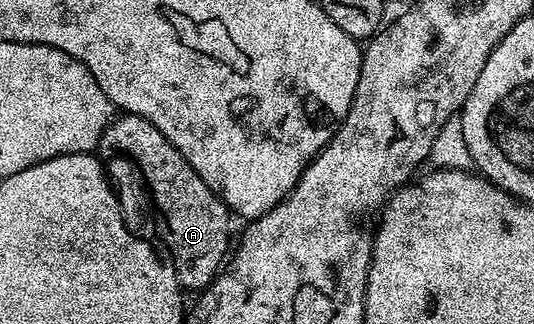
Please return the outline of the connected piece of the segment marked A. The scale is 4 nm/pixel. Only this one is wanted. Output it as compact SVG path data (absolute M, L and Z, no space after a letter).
M123 113L112 119L101 137L97 151L100 156L124 155L139 170L151 194L155 227L167 246L166 254L175 267L180 288L188 292L202 292L220 274L233 243L232 216L225 204L215 196L213 189L209 189L209 185L205 185L205 181L201 181L201 177L197 177L197 169L193 169L193 165L181 157L165 133L161 133L157 125L145 121L145 117Z

